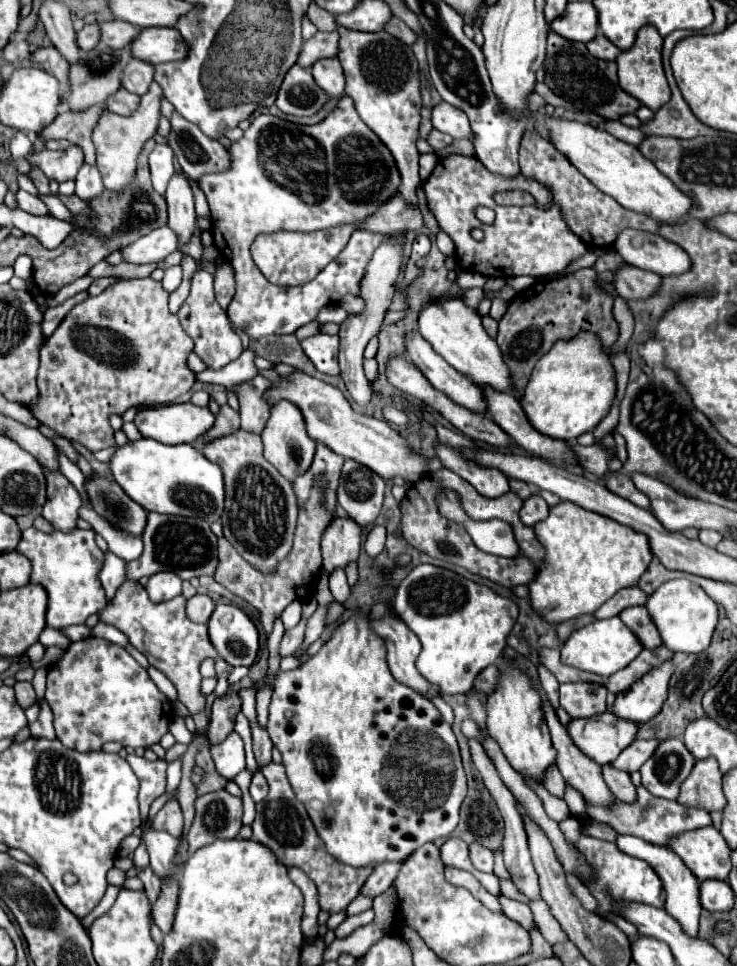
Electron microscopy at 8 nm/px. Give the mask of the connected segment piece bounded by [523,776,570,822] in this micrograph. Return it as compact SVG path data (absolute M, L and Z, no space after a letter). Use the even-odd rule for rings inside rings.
M524 777L523 779L527 785L535 791L538 797L543 803L543 807L547 815L555 820L556 822L561 822L570 816L570 811L563 799L559 799L552 796L541 784L536 783L533 779Z

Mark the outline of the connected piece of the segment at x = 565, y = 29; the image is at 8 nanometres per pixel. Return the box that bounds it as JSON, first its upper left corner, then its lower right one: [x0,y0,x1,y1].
[550,2,598,42]

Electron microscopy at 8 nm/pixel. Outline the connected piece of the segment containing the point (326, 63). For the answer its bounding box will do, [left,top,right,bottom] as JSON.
[312,58,344,98]

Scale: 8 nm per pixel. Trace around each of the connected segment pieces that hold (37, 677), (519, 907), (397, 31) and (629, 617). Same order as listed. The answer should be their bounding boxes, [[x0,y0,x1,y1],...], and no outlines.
[[31,667,47,701],[500,896,536,932],[384,18,416,46],[620,606,662,648]]

